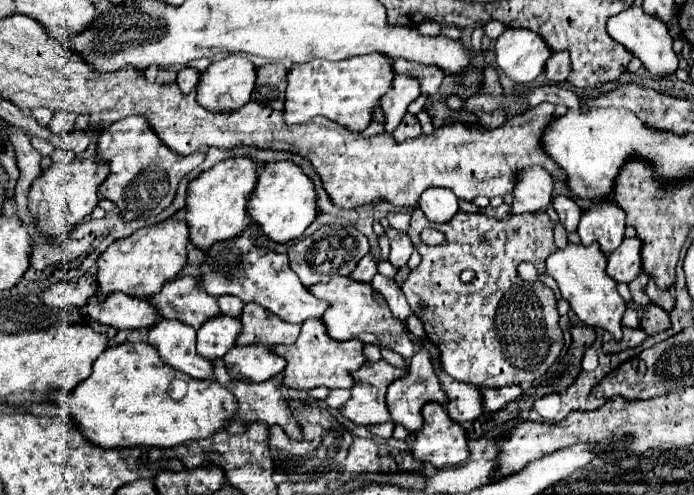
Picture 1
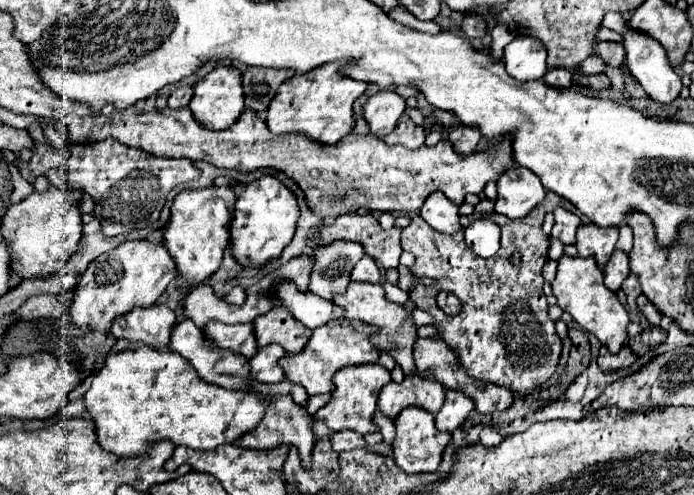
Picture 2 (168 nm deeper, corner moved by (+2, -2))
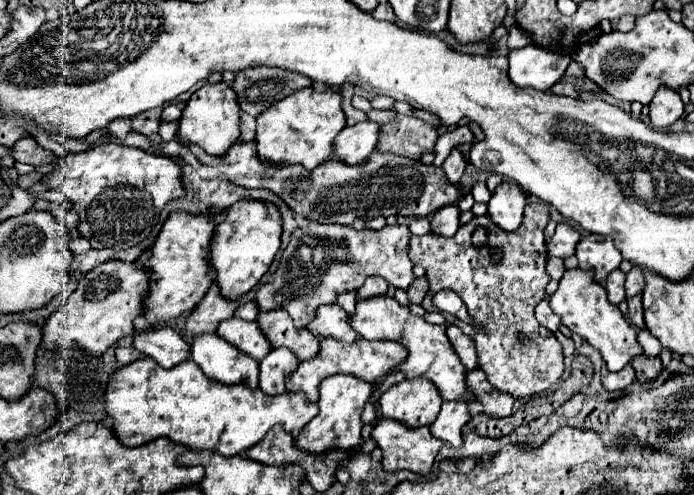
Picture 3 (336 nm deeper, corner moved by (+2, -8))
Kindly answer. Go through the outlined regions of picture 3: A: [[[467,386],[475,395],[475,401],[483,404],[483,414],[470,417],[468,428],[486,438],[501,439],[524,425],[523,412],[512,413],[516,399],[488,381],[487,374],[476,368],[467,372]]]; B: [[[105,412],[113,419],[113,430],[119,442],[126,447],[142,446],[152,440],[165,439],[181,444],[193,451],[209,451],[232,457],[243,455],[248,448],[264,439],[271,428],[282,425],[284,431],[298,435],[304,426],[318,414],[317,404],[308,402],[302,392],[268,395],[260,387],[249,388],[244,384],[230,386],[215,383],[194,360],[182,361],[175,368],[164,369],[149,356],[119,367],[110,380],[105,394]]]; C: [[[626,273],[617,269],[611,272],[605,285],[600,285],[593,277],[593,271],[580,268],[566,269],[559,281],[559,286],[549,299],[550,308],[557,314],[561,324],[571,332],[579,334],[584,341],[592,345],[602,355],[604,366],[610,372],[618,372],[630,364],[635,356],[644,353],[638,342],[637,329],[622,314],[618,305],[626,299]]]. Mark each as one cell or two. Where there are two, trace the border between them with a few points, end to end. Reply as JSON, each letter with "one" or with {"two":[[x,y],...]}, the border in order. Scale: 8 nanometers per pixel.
{"A":{"two":[[484,413],[498,417],[504,417],[512,413]]},"B":"one","C":{"two":[[605,285],[607,299],[617,305]]}}

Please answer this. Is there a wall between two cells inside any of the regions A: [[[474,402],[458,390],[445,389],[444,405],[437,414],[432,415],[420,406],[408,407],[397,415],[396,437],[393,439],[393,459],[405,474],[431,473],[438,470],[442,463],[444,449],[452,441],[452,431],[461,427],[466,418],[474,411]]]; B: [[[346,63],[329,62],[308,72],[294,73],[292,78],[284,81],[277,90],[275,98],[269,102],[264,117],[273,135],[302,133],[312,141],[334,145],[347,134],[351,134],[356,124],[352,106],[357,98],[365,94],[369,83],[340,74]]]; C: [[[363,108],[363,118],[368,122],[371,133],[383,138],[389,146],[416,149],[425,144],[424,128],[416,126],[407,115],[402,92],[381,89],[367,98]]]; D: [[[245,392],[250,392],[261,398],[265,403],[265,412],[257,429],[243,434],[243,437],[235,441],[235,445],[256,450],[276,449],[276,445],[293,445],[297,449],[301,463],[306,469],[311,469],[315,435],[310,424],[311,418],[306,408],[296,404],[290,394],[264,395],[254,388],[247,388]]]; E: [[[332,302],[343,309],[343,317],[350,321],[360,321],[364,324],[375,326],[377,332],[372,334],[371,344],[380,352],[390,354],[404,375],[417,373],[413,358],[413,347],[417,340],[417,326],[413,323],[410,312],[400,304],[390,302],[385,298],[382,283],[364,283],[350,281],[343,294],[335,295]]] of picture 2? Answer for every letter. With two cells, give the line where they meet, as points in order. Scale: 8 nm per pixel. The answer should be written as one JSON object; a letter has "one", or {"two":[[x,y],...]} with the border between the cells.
{"A":{"two":[[435,415],[435,426],[440,430],[451,433]]},"B":"one","C":{"two":[[405,113],[397,120],[395,126],[384,138]]},"D":"one","E":"one"}

